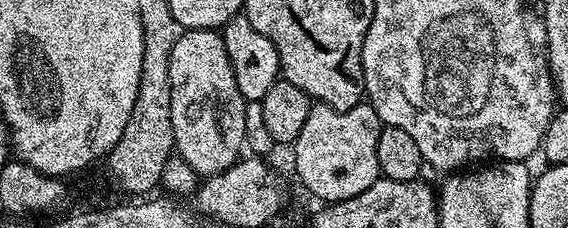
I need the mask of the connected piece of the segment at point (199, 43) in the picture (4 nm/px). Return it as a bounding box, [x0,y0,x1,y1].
[168,30,246,178]

